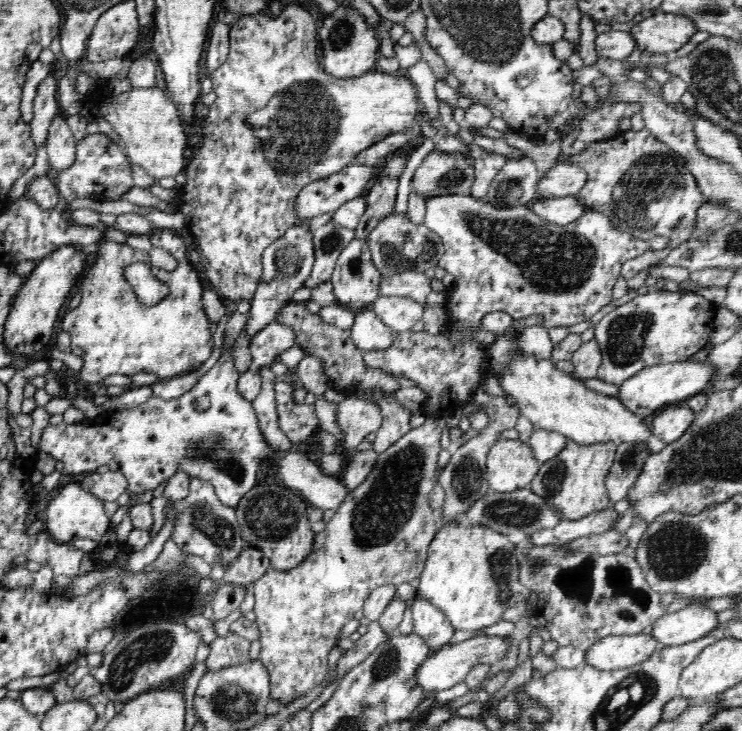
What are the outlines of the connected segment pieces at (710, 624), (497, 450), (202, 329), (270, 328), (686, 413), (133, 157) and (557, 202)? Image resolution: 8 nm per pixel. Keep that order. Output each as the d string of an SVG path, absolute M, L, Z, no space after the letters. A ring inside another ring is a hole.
M692 604L658 617L648 630L658 646L670 647L695 642L718 626L716 612L702 604Z
M498 440L487 454L487 481L496 492L514 492L529 487L541 463L528 443Z
M157 229L149 237L153 246L164 248L170 256L176 258L178 265L174 270L166 271L154 266L148 252L132 248L127 243L116 243L109 238L103 238L103 243L97 250L96 259L92 259L90 268L84 270L79 280L82 283L79 305L73 310L68 310L61 321L62 330L70 333L72 354L82 357L84 361L83 368L77 374L87 384L102 383L107 376L113 374L128 376L140 372L157 374L159 380L172 379L175 376L198 371L212 354L214 341L210 334L209 319L201 301L204 289L197 272L197 265L191 264L188 260L187 243L183 241L179 232L172 229ZM134 262L148 264L154 276L168 285L170 292L164 300L160 300L154 306L146 306L138 302L132 285L124 277L124 268Z
M272 322L260 332L256 332L249 342L252 367L272 366L279 360L280 354L294 346L296 334L288 325Z
M683 403L666 407L666 410L652 420L652 435L667 444L679 440L692 425L695 414Z
M159 87L132 88L128 92L109 96L98 108L120 136L120 144L132 166L144 169L154 180L174 178L187 167L184 150L188 144L185 126L170 94Z
M577 196L537 199L529 206L545 221L558 226L566 226L578 220L586 211L586 208L577 199Z

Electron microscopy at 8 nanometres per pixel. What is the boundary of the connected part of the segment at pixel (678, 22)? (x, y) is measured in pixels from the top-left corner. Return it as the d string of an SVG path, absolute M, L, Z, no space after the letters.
M657 12L636 24L630 34L637 41L637 48L647 57L654 53L673 55L684 44L688 44L696 32L696 26L690 18Z

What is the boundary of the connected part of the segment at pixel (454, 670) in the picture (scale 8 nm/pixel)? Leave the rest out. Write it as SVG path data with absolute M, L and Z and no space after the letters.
M478 635L470 639L460 642L460 644L448 644L441 647L438 651L432 652L430 656L420 664L420 668L416 670L416 683L418 687L422 687L424 691L440 692L440 690L448 690L452 686L456 686L458 682L465 680L468 673L476 664L494 664L498 660L502 660L508 653L509 644L505 637L495 637L488 635Z

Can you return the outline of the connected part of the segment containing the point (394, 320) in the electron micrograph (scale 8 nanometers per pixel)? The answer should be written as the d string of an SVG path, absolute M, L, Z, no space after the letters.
M380 296L373 302L372 310L392 330L405 333L422 320L423 308L418 302L405 296Z

